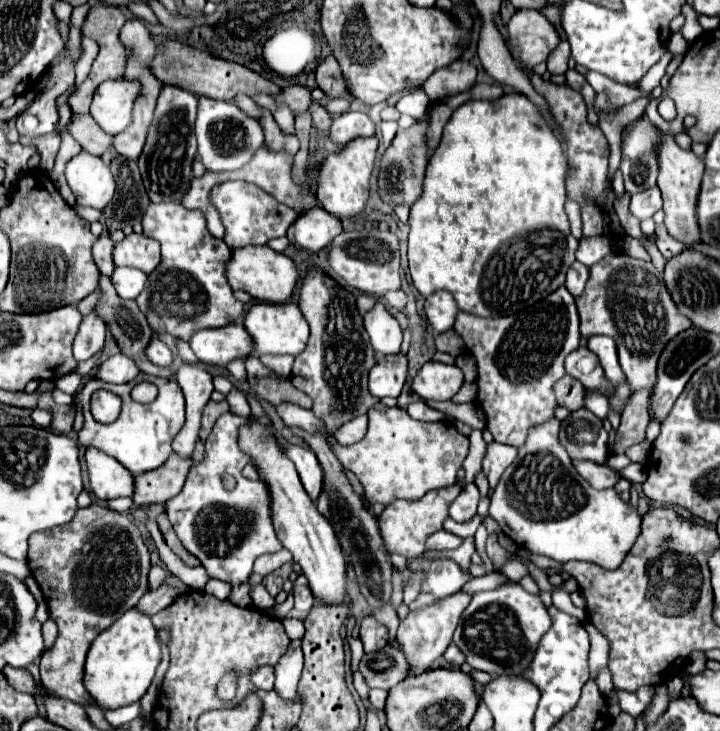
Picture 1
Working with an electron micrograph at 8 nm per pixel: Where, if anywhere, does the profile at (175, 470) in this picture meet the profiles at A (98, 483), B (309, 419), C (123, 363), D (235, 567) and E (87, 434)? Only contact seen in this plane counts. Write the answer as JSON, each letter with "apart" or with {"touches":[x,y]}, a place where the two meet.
{"A":{"touches":[133,485]},"B":"apart","C":"apart","D":{"touches":[182,486]},"E":{"touches":[155,467]}}

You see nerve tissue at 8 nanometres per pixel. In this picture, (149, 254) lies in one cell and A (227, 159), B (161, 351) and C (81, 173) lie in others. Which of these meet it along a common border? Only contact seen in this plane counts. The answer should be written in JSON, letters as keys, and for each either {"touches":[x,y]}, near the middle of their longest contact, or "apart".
{"A":"apart","B":"apart","C":"apart"}

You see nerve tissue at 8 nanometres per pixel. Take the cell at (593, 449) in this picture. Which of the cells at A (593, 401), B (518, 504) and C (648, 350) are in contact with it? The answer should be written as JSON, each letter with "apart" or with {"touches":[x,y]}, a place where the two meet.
{"A":{"touches":[593,412]},"B":{"touches":[562,445]},"C":"apart"}

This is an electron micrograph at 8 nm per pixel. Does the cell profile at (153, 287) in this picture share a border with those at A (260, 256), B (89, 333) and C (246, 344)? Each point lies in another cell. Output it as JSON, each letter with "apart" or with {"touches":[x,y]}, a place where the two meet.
{"A":{"touches":[224,270]},"B":"apart","C":{"touches":[210,328]}}

